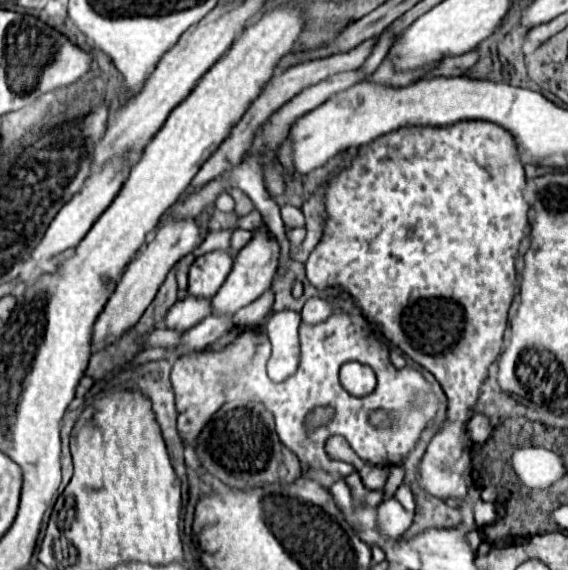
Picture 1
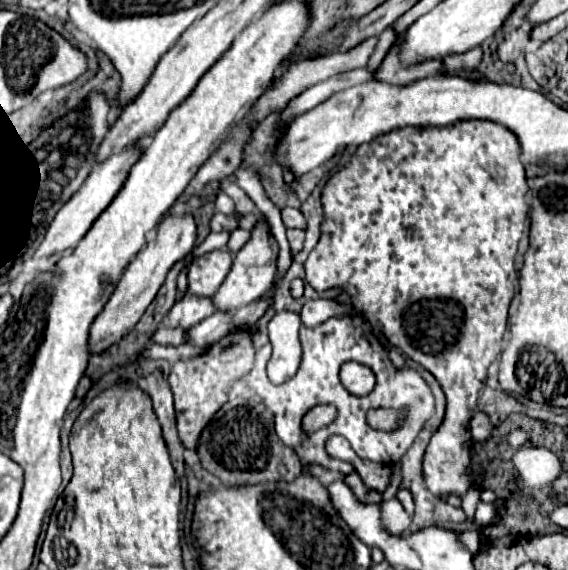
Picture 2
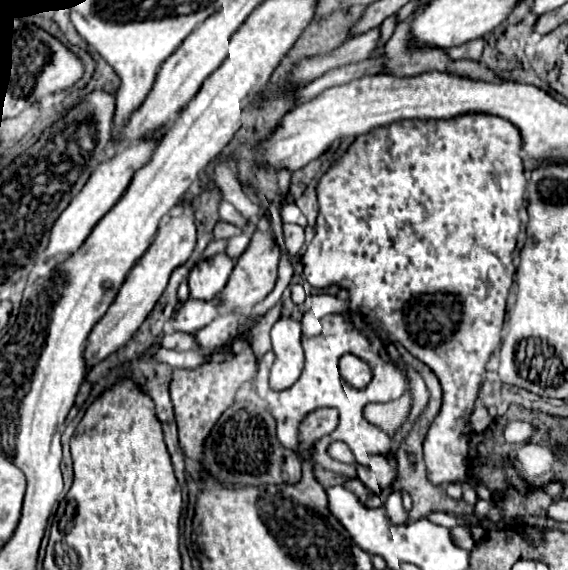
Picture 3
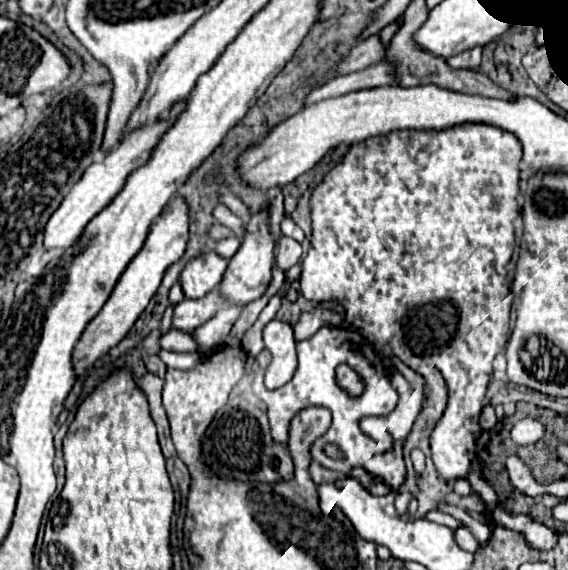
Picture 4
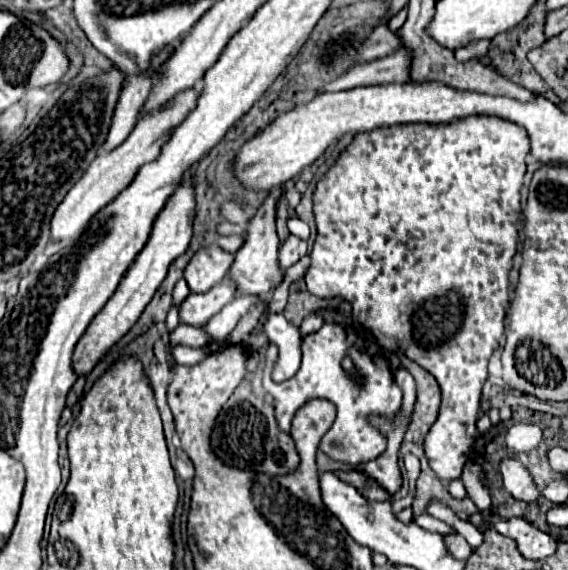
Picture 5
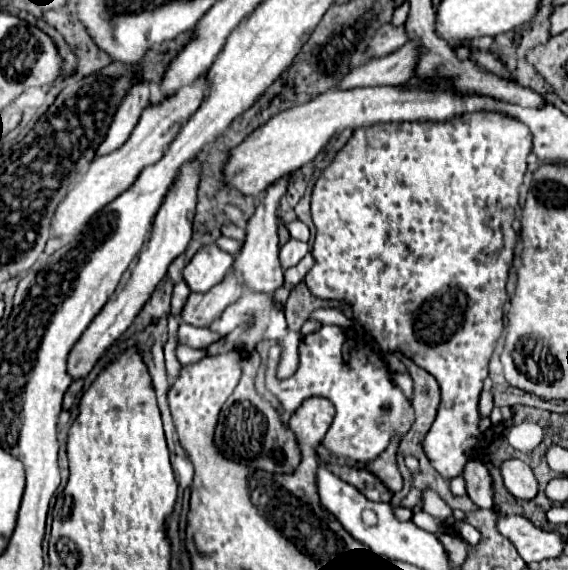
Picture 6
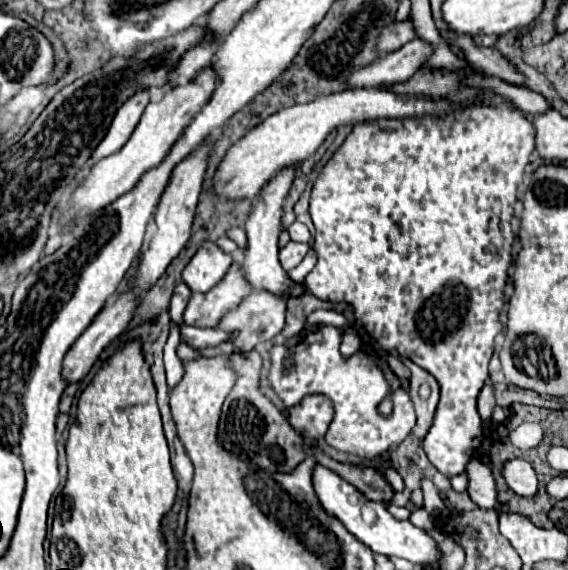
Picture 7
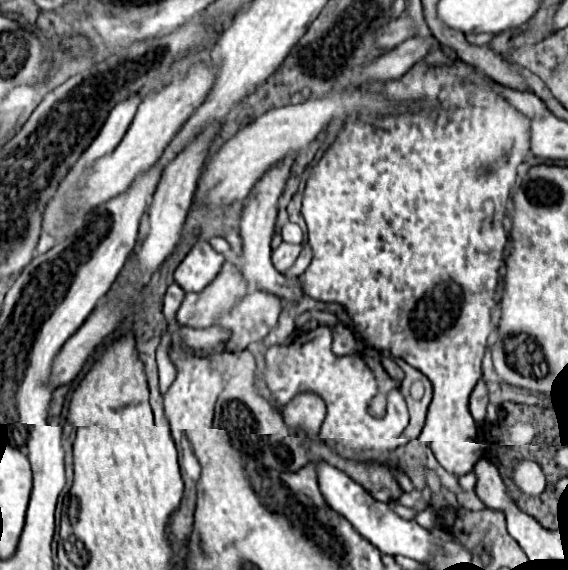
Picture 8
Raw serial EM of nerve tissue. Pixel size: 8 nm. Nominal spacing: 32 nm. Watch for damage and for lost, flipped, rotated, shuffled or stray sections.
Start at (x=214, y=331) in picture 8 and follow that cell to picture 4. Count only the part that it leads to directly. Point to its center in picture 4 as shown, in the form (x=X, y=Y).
(x=175, y=341)

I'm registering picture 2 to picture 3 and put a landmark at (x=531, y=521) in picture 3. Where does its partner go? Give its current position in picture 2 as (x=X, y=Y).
(x=533, y=527)

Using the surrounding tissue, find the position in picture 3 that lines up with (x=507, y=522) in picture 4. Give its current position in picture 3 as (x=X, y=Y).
(x=500, y=522)

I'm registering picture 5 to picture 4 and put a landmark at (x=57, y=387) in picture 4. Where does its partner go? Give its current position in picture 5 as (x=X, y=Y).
(x=62, y=381)

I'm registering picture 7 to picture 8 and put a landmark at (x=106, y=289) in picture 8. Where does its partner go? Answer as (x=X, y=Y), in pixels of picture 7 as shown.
(x=113, y=289)

